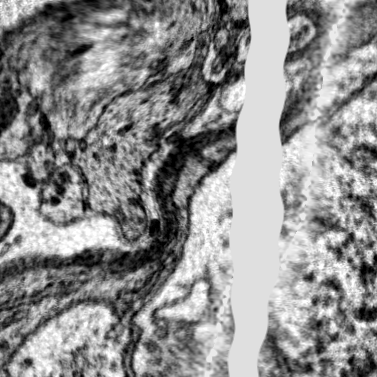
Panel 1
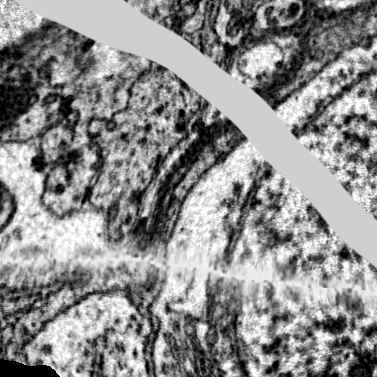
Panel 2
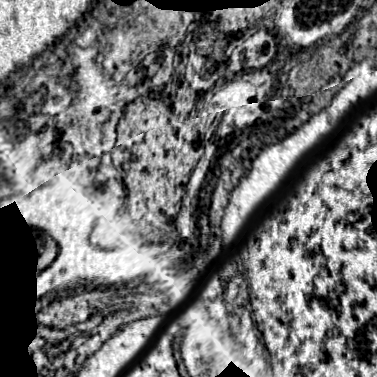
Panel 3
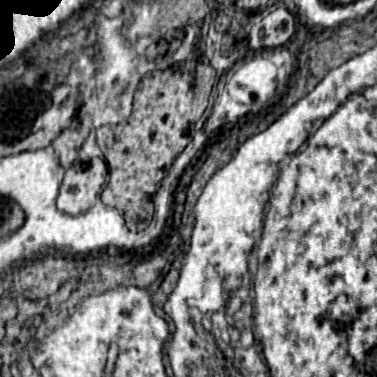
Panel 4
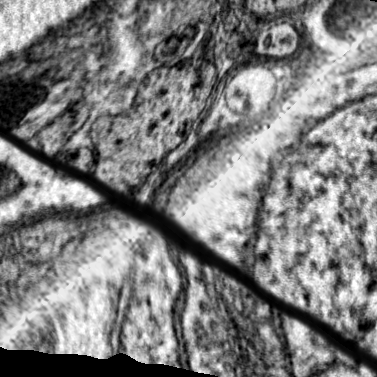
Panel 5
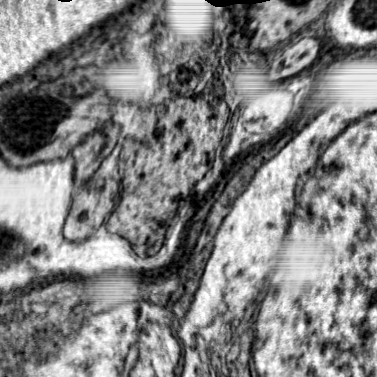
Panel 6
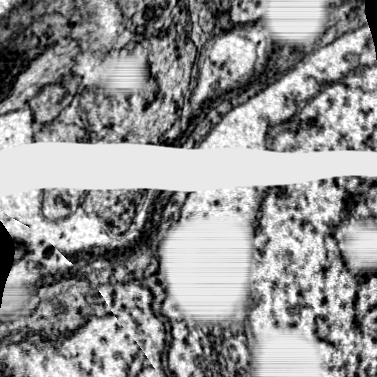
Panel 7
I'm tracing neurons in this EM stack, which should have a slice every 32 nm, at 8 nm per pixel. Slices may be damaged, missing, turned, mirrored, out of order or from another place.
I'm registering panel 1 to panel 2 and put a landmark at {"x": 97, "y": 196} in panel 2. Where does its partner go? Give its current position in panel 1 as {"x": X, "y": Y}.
{"x": 96, "y": 204}

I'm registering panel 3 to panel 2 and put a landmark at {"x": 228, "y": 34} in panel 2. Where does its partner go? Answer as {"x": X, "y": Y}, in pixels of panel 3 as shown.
{"x": 200, "y": 80}

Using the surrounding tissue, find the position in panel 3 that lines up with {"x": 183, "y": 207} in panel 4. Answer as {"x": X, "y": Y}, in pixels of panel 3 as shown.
{"x": 208, "y": 229}

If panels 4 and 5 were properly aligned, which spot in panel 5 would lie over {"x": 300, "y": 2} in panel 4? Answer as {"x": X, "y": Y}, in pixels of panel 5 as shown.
{"x": 306, "y": 23}

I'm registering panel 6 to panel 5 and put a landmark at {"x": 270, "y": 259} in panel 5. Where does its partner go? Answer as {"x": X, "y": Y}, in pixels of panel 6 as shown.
{"x": 280, "y": 292}

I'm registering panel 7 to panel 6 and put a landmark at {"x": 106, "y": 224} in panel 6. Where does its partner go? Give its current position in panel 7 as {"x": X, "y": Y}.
{"x": 82, "y": 205}

